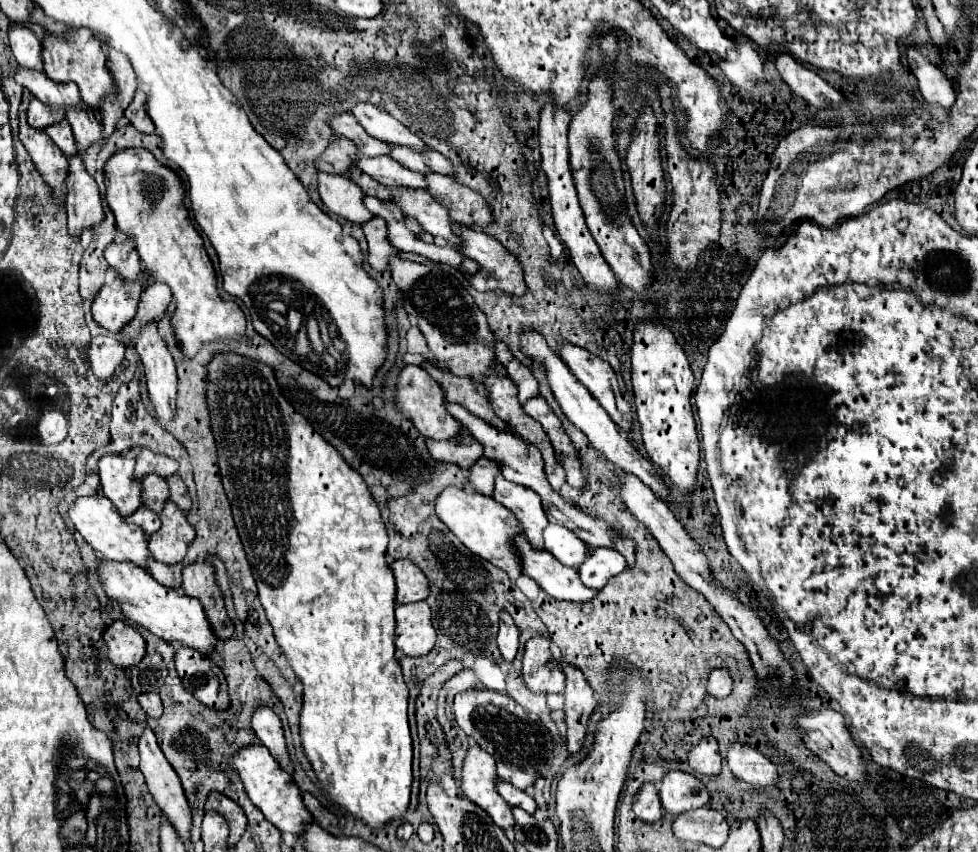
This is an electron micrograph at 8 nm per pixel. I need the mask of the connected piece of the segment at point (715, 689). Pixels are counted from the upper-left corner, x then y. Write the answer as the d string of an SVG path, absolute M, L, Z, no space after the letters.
M713 670L707 682L707 692L715 698L725 698L727 694L731 694L733 688L733 678L729 676L727 670Z

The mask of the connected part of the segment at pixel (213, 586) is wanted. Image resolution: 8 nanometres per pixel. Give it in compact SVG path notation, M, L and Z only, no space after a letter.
M203 560L185 566L181 588L187 596L193 596L203 604L205 614L219 640L227 640L229 636L233 636L235 626L225 610L223 592L215 580L215 568L211 562Z

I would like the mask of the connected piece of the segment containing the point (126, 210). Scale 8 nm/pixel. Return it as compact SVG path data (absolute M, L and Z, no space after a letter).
M123 148L117 150L105 164L105 186L107 202L115 214L115 222L123 234L135 238L135 248L129 238L123 242L113 242L105 248L105 260L115 272L125 280L135 280L141 272L141 262L145 270L153 276L153 282L167 282L173 300L177 304L171 324L181 350L191 358L203 342L215 336L235 336L245 332L245 314L235 302L225 302L217 294L215 268L205 252L203 238L195 230L187 206L185 190L179 176L157 162L157 158L145 148Z

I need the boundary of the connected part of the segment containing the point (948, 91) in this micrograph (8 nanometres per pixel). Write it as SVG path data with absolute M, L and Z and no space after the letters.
M907 46L905 54L909 60L911 72L919 80L919 90L923 98L931 104L941 104L943 108L949 108L955 102L955 90L953 90L953 82L945 76L945 72L937 64L929 62L913 46Z

